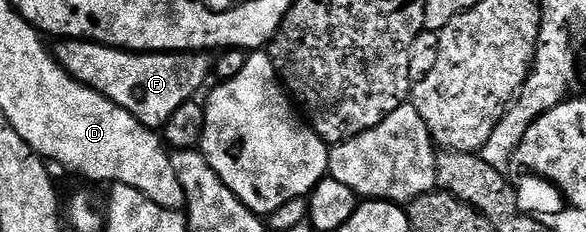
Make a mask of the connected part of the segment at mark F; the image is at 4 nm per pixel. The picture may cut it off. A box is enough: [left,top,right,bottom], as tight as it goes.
[52,39,212,129]

